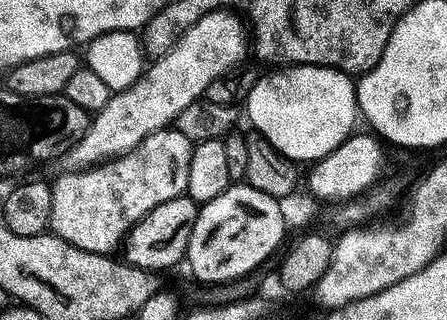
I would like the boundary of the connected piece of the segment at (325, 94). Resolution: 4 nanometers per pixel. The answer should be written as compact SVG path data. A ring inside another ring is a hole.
M298 65L278 70L279 73L262 76L251 91L245 104L245 111L255 130L269 142L274 151L285 159L302 165L316 163L331 155L356 132L355 125L360 118L357 86L354 78L333 68L319 68L317 65Z

